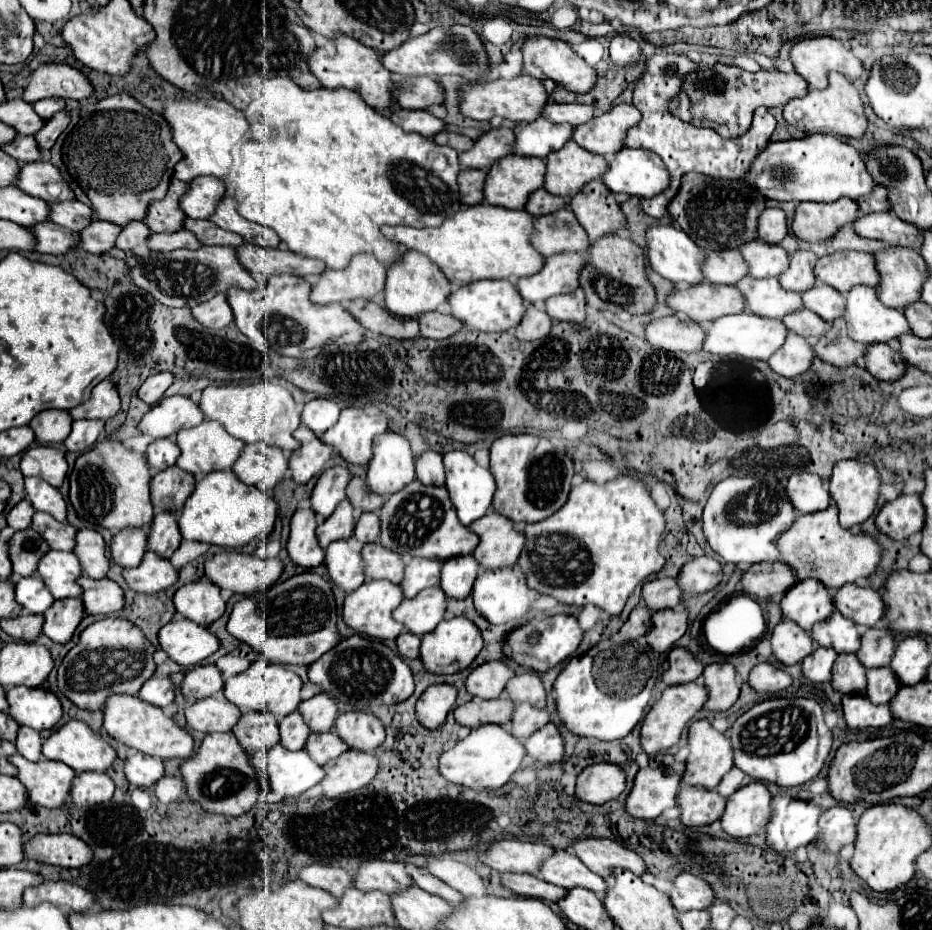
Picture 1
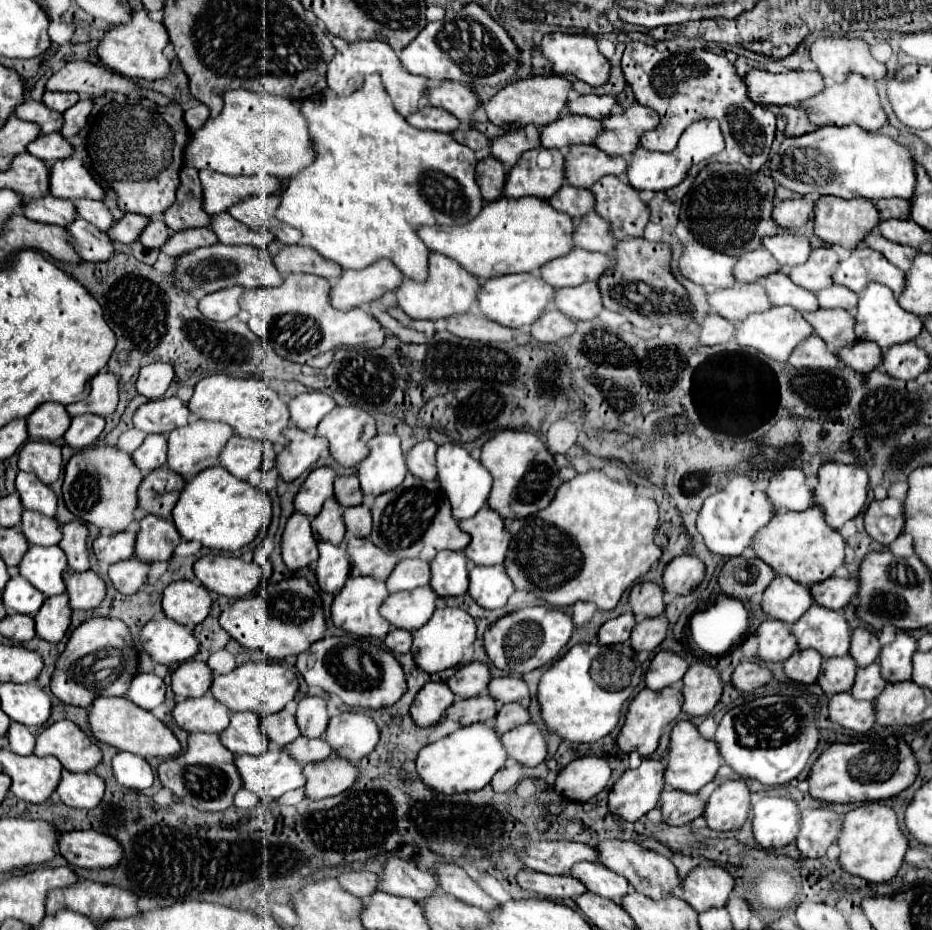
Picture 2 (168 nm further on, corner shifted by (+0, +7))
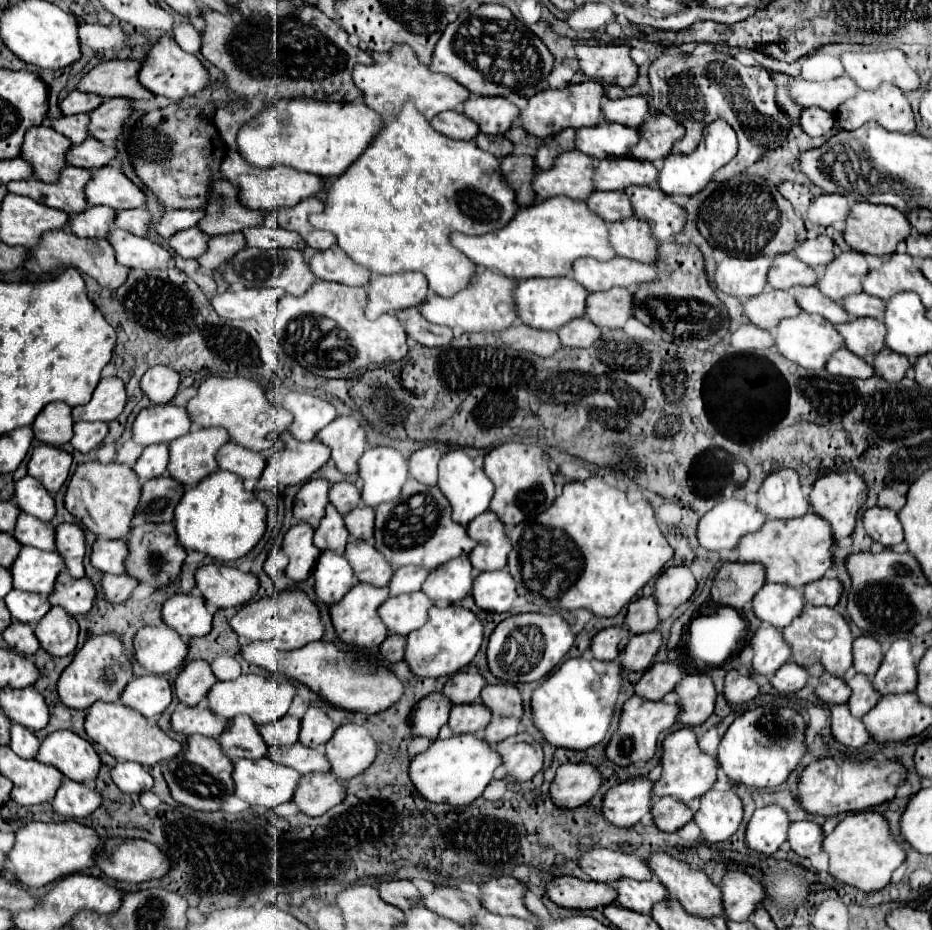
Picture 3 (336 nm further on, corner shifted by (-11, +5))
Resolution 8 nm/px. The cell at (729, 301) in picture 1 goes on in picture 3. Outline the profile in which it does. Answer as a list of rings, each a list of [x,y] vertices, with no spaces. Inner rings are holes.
[[[769,290],[755,298],[749,298],[743,302],[745,314],[749,316],[751,324],[771,330],[775,328],[783,318],[793,318],[801,312],[799,304],[795,302],[795,296],[791,292],[783,290]]]

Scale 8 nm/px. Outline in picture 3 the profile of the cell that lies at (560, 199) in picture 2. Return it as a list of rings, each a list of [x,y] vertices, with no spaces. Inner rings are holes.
[[[595,192],[587,200],[589,208],[597,212],[605,222],[619,222],[623,218],[631,218],[631,200],[625,192]]]

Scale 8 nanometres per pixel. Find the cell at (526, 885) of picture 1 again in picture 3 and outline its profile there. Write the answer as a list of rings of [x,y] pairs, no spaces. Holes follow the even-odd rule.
[[[559,876],[547,884],[549,898],[561,908],[593,910],[615,902],[615,888],[605,882],[585,882],[575,876]]]

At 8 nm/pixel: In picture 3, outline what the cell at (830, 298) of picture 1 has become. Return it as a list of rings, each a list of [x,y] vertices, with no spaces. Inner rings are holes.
[[[853,294],[843,300],[843,308],[851,314],[851,318],[883,318],[883,310],[887,308],[887,302],[869,294]]]

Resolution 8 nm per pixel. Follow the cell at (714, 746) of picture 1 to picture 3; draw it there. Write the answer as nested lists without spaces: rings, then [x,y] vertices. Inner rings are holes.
[[[681,728],[671,732],[663,744],[663,754],[661,754],[661,776],[655,782],[655,790],[653,790],[653,798],[661,798],[661,796],[671,796],[683,804],[689,804],[693,798],[703,796],[707,790],[711,790],[711,786],[717,780],[717,768],[719,762],[715,760],[715,756],[709,756],[705,752],[699,750],[697,746],[697,736],[691,728]]]

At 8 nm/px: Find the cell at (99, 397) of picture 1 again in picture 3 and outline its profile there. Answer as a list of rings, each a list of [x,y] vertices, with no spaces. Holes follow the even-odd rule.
[[[103,378],[97,384],[91,402],[87,402],[85,406],[73,408],[73,420],[75,422],[79,420],[111,422],[123,412],[125,402],[127,402],[127,396],[125,396],[123,382],[119,378]]]

